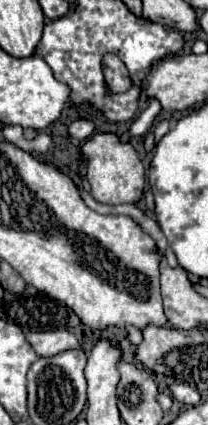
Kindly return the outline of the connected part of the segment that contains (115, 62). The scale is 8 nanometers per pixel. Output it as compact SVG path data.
M115 54L103 56L103 76L105 76L105 84L109 86L111 94L127 92L133 86L125 64Z

